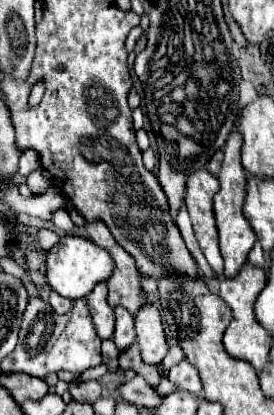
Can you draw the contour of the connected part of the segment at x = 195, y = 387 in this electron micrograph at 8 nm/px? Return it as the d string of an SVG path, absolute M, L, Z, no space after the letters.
M186 358L168 372L168 378L174 384L178 384L178 388L182 388L182 390L188 390L194 394L200 394L200 390L202 390L198 372L194 370L194 366L190 366L190 362L186 362Z

